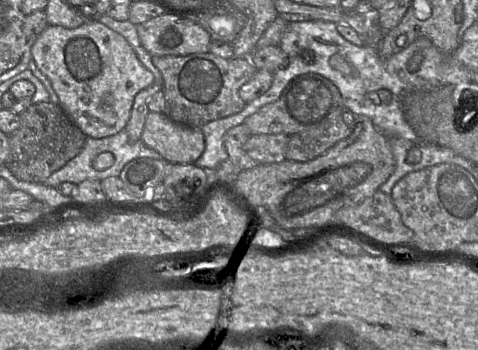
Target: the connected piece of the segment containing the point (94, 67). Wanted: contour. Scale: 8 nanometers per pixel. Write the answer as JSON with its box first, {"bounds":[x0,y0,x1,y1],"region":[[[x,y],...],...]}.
{"bounds":[31,19,155,139],"region":[[[85,19],[85,22],[75,29],[67,29],[63,26],[57,25],[48,25],[47,28],[45,28],[45,30],[36,38],[31,48],[31,54],[37,67],[50,80],[51,85],[59,98],[59,105],[62,110],[87,137],[93,139],[111,137],[125,129],[131,116],[135,96],[155,82],[154,75],[140,62],[128,41],[119,33],[97,21],[97,19]]]}

